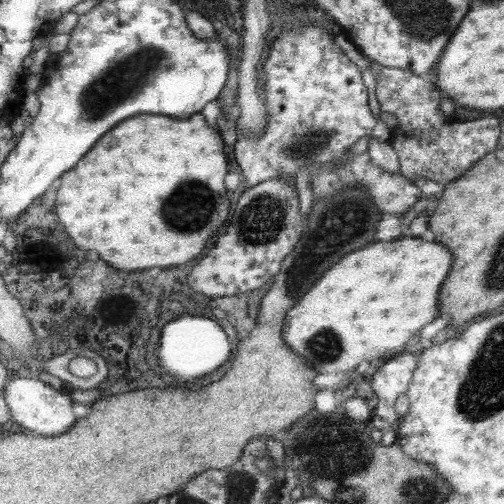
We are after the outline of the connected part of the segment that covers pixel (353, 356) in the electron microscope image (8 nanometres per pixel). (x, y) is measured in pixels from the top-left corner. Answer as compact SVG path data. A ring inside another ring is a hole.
M407 235L407 238L395 240L395 242L375 242L375 244L367 246L367 248L363 248L363 250L357 250L357 252L349 254L347 258L343 258L335 268L331 268L329 274L325 274L323 279L319 280L319 284L315 283L314 287L303 296L301 302L298 302L295 308L288 312L283 336L287 344L295 352L298 352L300 356L304 356L306 361L312 367L317 368L321 374L327 374L327 372L347 372L351 368L357 368L361 362L369 363L372 360L381 359L387 352L397 348L403 350L403 346L407 346L409 340L416 341L417 334L440 315L439 294L441 294L441 288L443 288L449 272L451 272L451 266L453 266L453 254L439 242L427 242L427 240L409 235Z

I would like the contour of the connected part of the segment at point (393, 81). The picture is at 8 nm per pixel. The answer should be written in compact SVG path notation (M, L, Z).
M370 59L368 62L368 68L373 69L379 79L378 99L382 111L394 114L398 119L396 134L393 135L393 131L388 141L398 154L401 173L407 178L428 178L446 187L471 170L481 158L497 150L501 119L493 114L485 114L473 122L446 117L439 108L443 92L436 89L433 79L408 70L381 66Z

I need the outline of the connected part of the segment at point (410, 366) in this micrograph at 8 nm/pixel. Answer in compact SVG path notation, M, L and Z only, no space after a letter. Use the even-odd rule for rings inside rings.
M407 353L387 360L373 374L371 387L378 398L376 415L382 420L388 423L401 421L401 416L395 412L395 402L408 394L418 368L418 354Z

